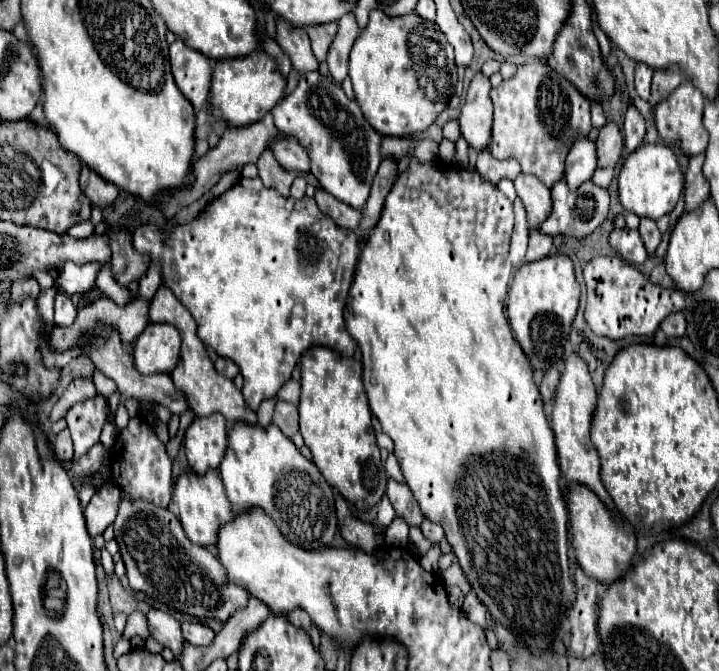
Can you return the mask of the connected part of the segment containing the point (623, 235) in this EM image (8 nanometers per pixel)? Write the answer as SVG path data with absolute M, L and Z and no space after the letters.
M628 228L614 230L610 236L610 244L618 252L618 256L628 264L642 264L648 258L648 252L640 240L638 230L628 230Z

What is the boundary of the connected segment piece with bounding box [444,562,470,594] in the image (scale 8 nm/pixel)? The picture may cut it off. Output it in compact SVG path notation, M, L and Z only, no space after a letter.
M454 562L454 564L444 572L444 582L446 582L446 586L458 586L464 594L470 592L470 584L468 584L468 580L466 580L466 576L464 576L464 572L462 572L462 568L460 568L458 562Z

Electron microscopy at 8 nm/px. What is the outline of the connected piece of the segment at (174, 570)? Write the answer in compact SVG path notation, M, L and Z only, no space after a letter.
M122 498L114 534L132 590L142 590L172 610L176 608L196 618L214 618L220 622L226 622L232 612L248 604L248 592L228 582L224 566L208 548L188 540L180 520L170 510L150 502Z

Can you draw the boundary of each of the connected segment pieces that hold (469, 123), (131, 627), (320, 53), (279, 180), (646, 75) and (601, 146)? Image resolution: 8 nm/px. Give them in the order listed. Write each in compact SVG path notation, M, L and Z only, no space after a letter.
M476 74L470 82L466 102L458 116L460 134L468 146L476 150L486 150L492 136L492 100L490 82L484 74Z
M136 610L127 617L123 632L124 638L131 640L135 637L140 637L146 640L150 636L145 615L141 613L143 612Z
M330 22L330 24L318 24L318 26L308 26L306 28L310 42L312 42L312 50L318 58L318 62L326 60L326 54L334 42L334 36L338 32L338 22Z
M262 154L260 160L256 162L258 166L258 176L266 186L276 188L282 196L290 196L290 186L298 172L286 172L279 162L276 162L274 154Z
M636 64L636 70L634 70L634 86L636 86L636 92L642 100L648 100L650 98L650 82L652 82L652 74L654 70L646 64Z
M608 122L602 130L600 136L596 140L596 158L598 158L598 166L616 166L616 162L620 160L624 152L624 138L618 130L616 124Z

